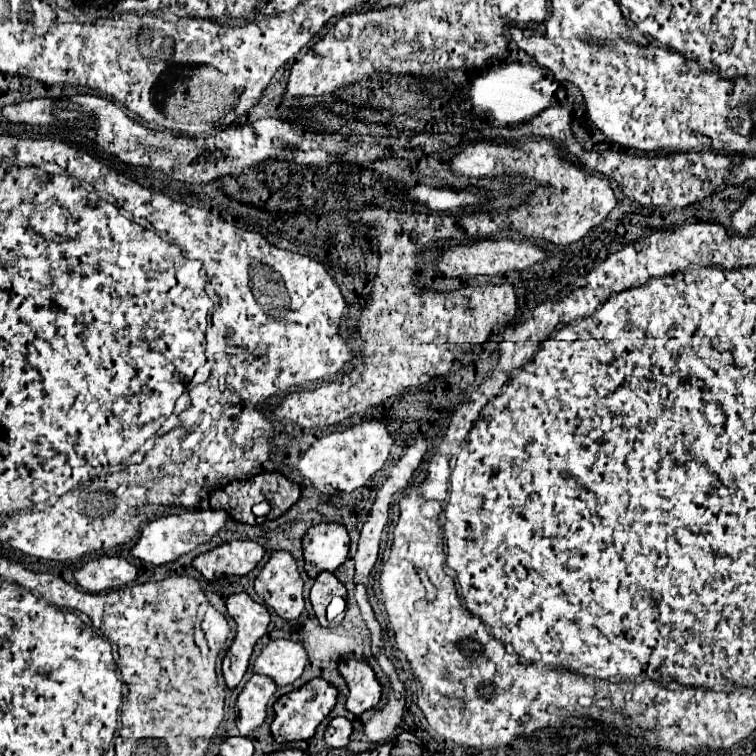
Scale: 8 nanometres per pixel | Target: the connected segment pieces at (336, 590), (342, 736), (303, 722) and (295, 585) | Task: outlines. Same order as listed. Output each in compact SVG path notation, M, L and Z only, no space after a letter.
M320 573L312 585L312 591L310 591L310 601L312 601L312 607L314 607L314 613L320 621L322 627L334 627L334 623L330 623L326 619L326 607L330 603L330 599L334 595L342 595L346 597L346 587L334 577L334 573Z
M334 717L324 733L324 739L330 747L336 747L336 749L344 749L348 747L350 743L350 735L352 735L354 727L352 723L346 719L346 717Z
M322 677L308 681L306 685L302 685L300 689L296 689L296 691L292 691L288 695L282 695L274 703L274 711L276 711L276 717L274 717L274 723L272 723L274 739L278 743L310 739L316 733L316 727L330 715L336 701L338 701L338 689L330 681L326 681Z
M278 551L268 559L254 581L254 589L282 619L298 619L304 611L302 577L294 557L286 551Z

